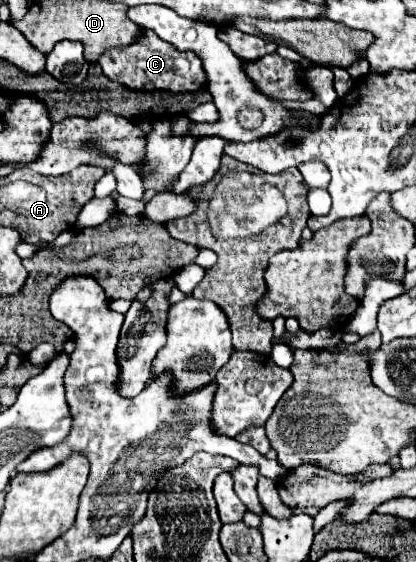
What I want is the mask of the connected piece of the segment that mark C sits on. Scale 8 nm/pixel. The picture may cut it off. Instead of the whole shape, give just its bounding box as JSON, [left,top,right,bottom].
[99,31,207,93]

